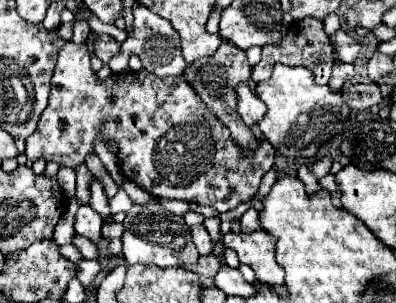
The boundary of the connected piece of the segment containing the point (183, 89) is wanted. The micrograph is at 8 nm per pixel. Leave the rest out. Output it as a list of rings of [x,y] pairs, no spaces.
[[[66,42],[58,52],[50,104],[42,112],[36,132],[26,138],[28,160],[46,158],[76,168],[92,152],[96,134],[118,142],[118,162],[124,176],[146,192],[160,198],[208,204],[218,212],[228,212],[252,200],[262,176],[274,164],[274,150],[266,138],[258,138],[260,146],[244,154],[228,128],[204,106],[182,76],[158,78],[142,70],[110,74],[104,82],[96,82],[86,46]]]

